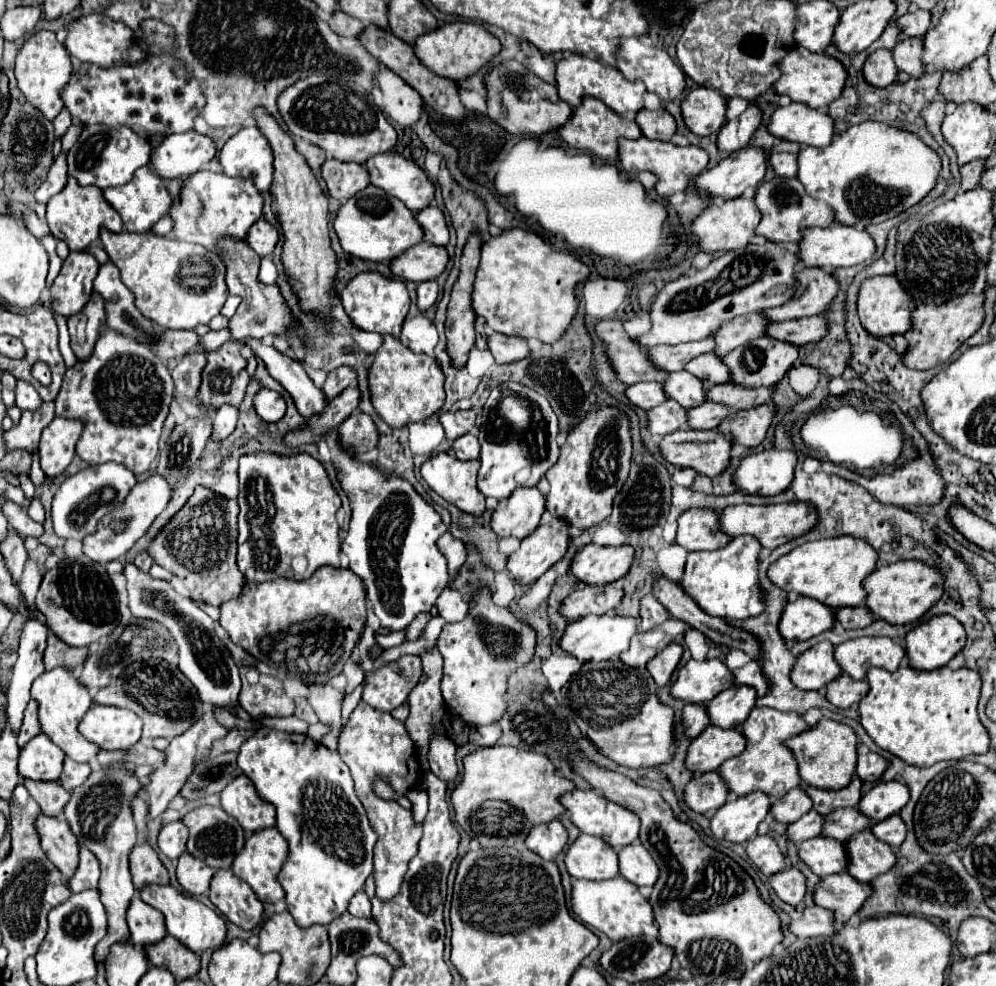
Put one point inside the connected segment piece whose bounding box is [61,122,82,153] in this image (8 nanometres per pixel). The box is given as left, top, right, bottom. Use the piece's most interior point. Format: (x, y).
(74, 131)

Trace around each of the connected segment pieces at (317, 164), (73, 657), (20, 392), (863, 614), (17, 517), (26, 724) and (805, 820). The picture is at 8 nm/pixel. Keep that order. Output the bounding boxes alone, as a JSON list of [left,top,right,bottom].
[[294,139,326,171],[44,630,88,671],[16,381,42,411],[836,607,872,629],[2,501,44,537],[18,701,40,749],[786,811,822,843]]

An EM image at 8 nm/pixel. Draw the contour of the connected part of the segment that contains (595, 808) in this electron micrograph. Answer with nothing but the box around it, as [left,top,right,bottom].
[560,789,640,851]

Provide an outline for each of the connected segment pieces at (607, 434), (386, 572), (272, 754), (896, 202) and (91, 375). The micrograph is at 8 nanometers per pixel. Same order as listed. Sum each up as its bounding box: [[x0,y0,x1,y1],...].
[[546,407,632,531],[326,431,450,627],[236,727,376,927],[796,121,940,229],[56,327,174,475]]

